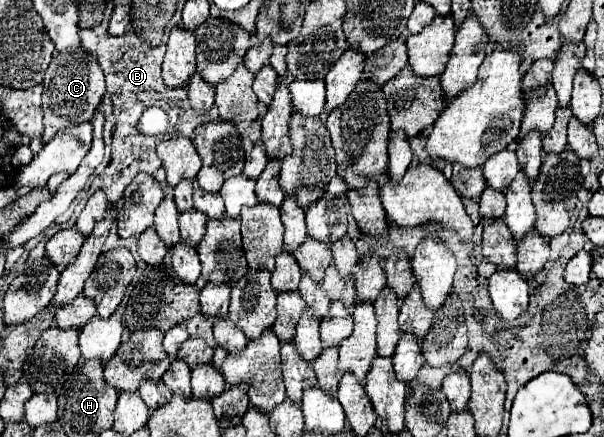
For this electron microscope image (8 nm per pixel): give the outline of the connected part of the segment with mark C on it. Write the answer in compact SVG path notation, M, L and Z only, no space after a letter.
M84 48L78 50L62 50L62 54L54 54L44 80L42 80L42 108L44 113L44 131L42 143L46 144L54 134L74 122L86 122L92 118L94 110L98 108L106 86L104 86L104 72L98 60L86 52Z

